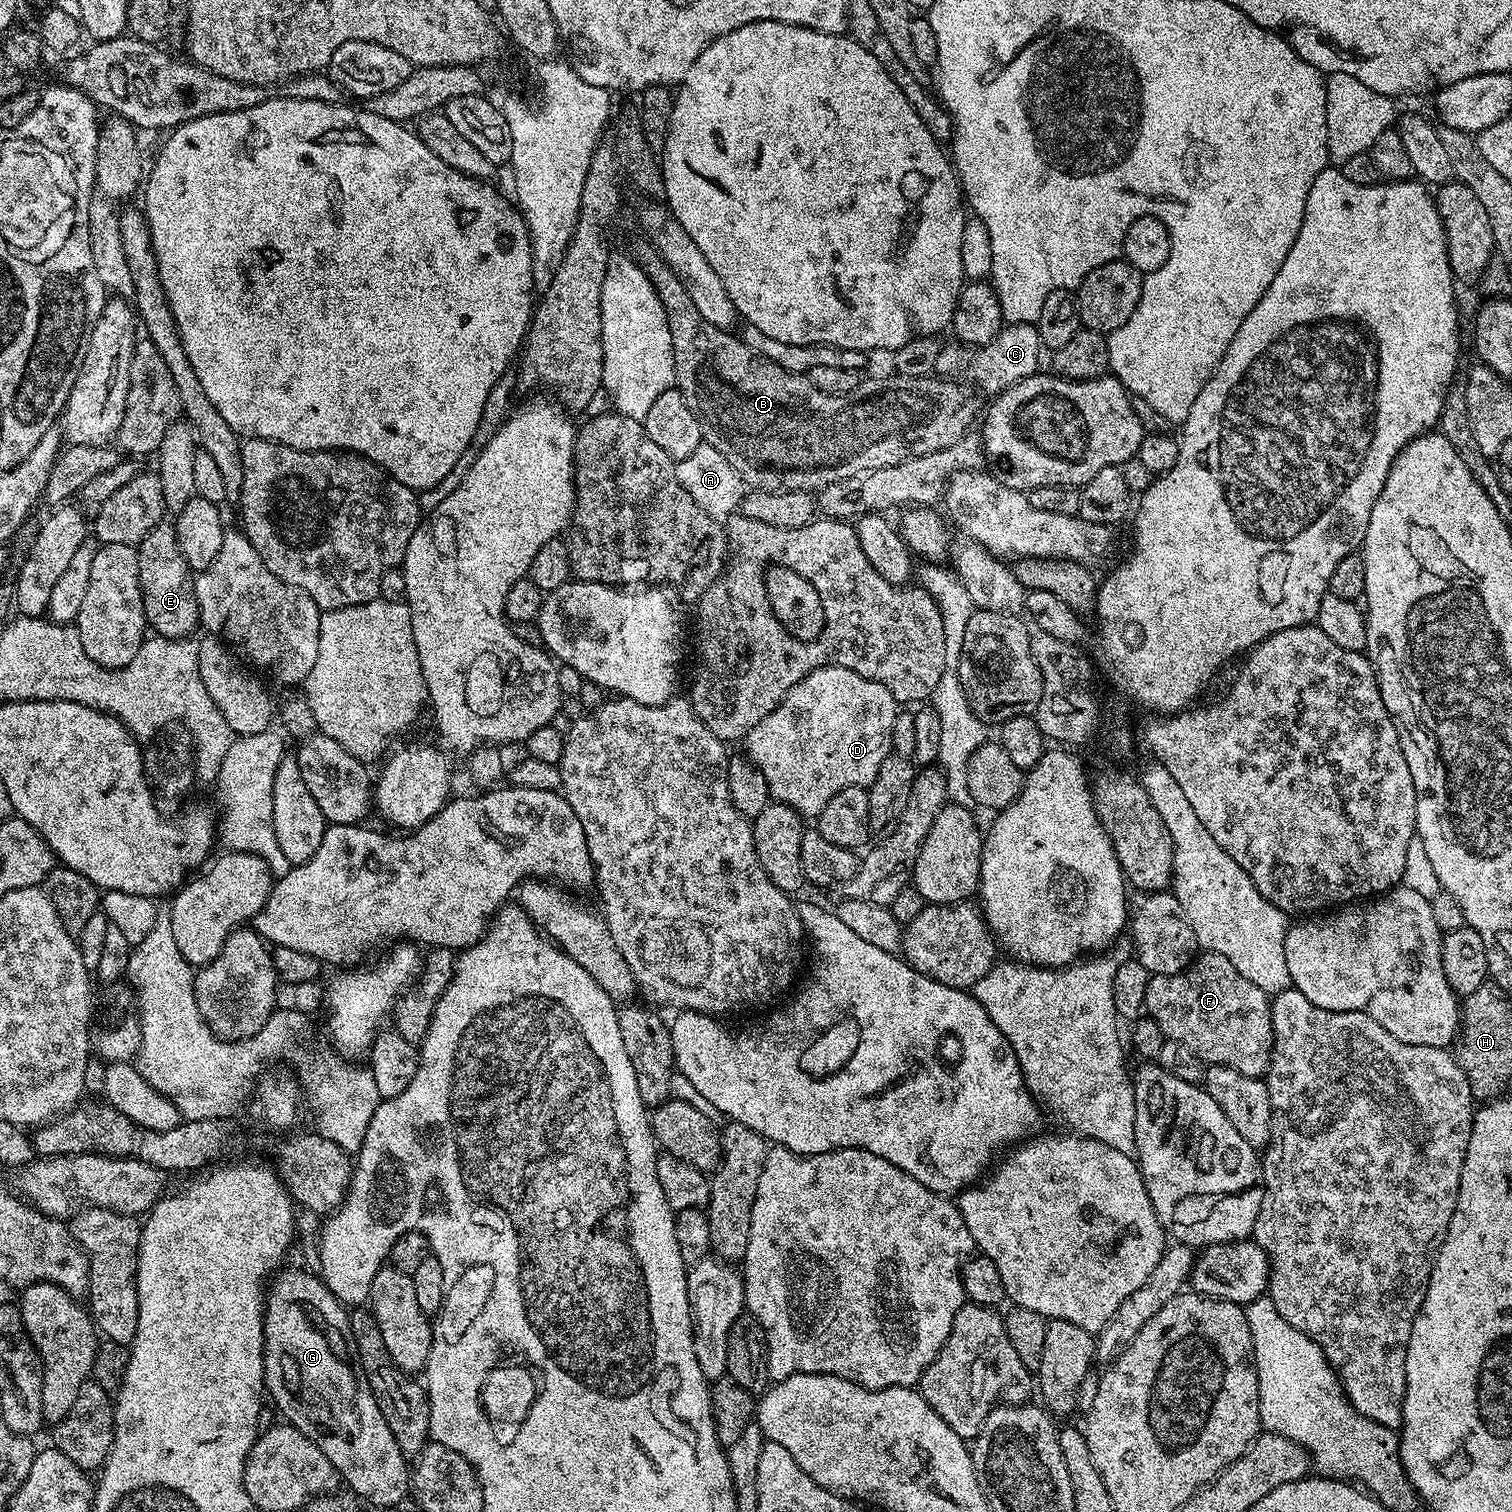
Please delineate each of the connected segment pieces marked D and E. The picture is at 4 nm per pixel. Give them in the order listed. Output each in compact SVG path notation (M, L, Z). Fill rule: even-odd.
M827 664L799 680L784 695L779 706L748 732L742 747L747 759L760 771L762 778L766 778L768 795L775 803L790 806L805 818L815 818L838 790L867 789L874 778L878 778L882 762L893 755L892 731L897 711L894 694L890 694L882 682L862 678L862 674L849 668Z
M175 523L156 524L154 530L150 530L146 538L142 538L142 542L136 548L136 553L138 554L138 578L147 627L155 635L164 636L168 640L191 637L192 631L201 623L199 604L193 584L194 573L188 567L186 558L182 558Z

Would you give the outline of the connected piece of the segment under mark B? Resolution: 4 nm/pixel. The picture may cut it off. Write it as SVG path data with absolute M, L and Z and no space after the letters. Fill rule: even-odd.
M637 234L633 238L630 255L633 262L641 267L642 273L646 274L646 278L653 284L654 290L657 291L658 299L662 302L662 307L666 312L666 321L670 328L670 337L673 342L675 387L679 388L680 393L686 398L686 406L690 406L690 410L694 410L694 418L698 418L700 423L700 435L703 443L714 446L714 450L718 450L718 454L722 454L726 458L726 462L730 462L730 466L734 466L734 470L738 470L738 474L744 479L745 485L749 489L761 488L767 492L815 493L817 490L825 488L828 484L842 482L851 476L862 476L865 472L873 472L874 470L882 470L886 466L901 464L915 456L934 454L938 450L946 450L946 446L954 446L954 442L958 442L962 437L969 435L971 428L968 427L971 426L972 419L976 416L976 408L972 405L971 398L968 397L969 389L967 387L954 386L951 379L941 378L935 374L923 376L922 378L889 374L889 376L882 377L881 380L861 379L859 386L850 394L827 396L822 394L822 390L818 390L811 384L807 375L791 373L790 370L783 369L782 366L776 365L768 358L763 357L762 354L751 349L750 346L744 344L739 335L718 326L710 326L710 322L706 322L706 318L702 318L702 314L698 314L698 310L694 310L694 301L690 299L690 294L686 294L686 286L682 286L682 282L678 282L678 274L674 274L674 270L670 270L670 266L666 266L666 262L658 254L658 250L654 250L654 246L645 235Z

